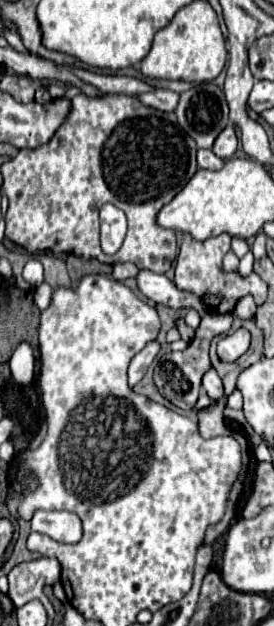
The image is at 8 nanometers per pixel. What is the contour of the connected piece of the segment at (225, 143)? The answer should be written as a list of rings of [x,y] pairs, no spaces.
[[[228,125],[228,127],[218,135],[218,139],[216,139],[216,143],[214,143],[212,151],[214,151],[220,159],[228,161],[228,159],[234,155],[234,151],[236,151],[236,149],[238,149],[236,131],[234,131],[234,125]]]

